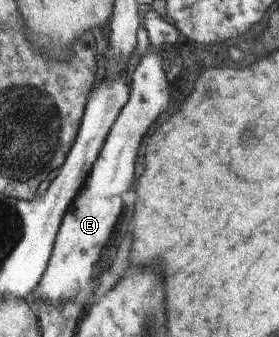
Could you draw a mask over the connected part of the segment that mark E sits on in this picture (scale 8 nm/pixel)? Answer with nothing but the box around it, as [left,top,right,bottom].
[34,36,170,304]

